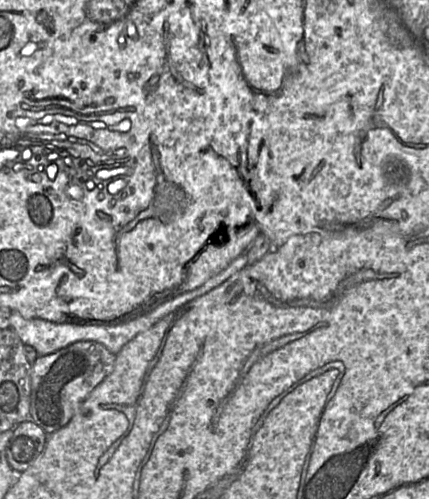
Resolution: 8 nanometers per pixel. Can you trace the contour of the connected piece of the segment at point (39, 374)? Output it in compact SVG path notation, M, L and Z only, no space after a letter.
M79 341L39 356L31 370L31 420L49 436L68 424L84 399L112 371L116 355L95 341Z

